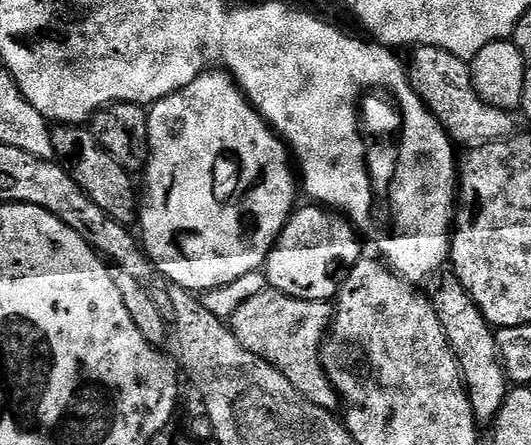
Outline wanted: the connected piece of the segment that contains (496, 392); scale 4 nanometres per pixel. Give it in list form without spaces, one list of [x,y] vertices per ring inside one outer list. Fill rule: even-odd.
[[[449,279],[437,291],[434,304],[438,319],[446,331],[446,339],[460,364],[477,422],[495,422],[500,409],[504,406],[504,401],[508,398],[510,378],[504,368],[504,362],[500,359],[500,349],[496,346],[496,333],[493,326],[488,324],[488,320],[484,318],[472,296],[455,279]]]

